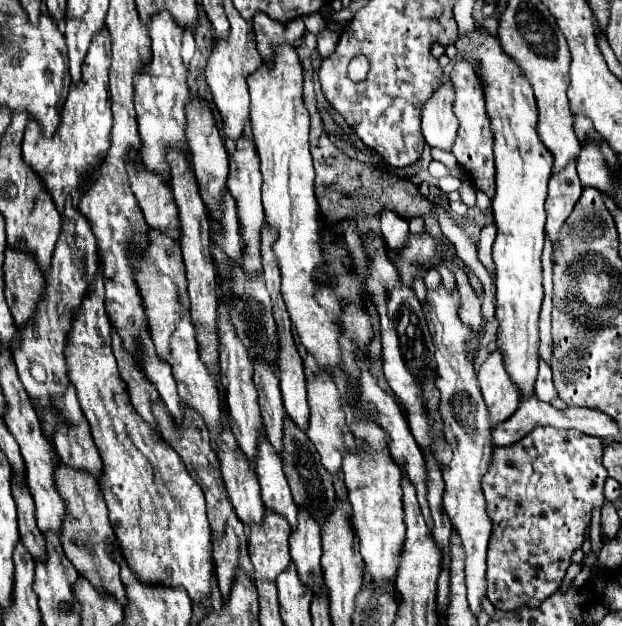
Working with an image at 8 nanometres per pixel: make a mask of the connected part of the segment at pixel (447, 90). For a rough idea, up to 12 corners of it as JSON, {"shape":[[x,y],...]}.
{"shape":[[444,81],[422,109],[430,147],[454,145],[458,121],[454,89]]}

